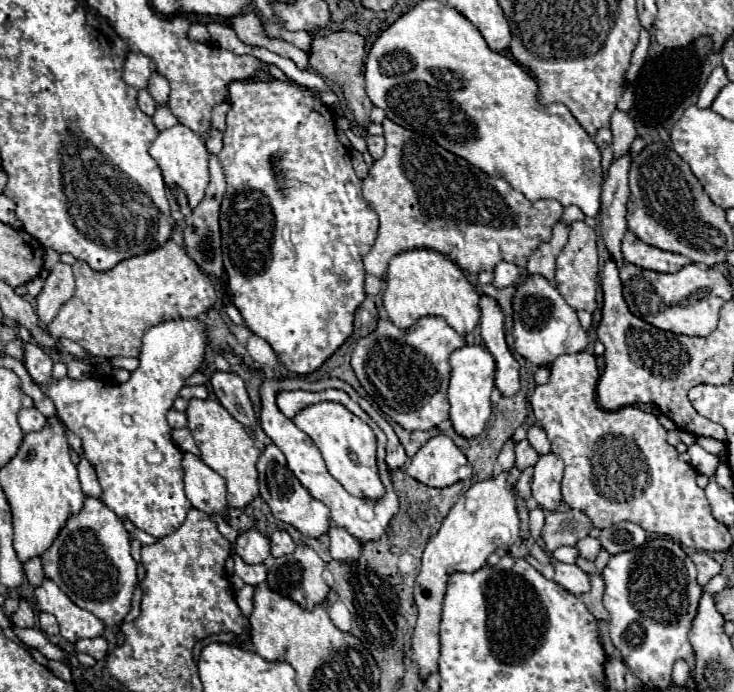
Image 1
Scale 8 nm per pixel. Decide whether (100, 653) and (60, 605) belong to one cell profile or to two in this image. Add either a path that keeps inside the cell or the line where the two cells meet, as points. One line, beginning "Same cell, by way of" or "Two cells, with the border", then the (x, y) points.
Two cells, with the border (73, 646), (76, 644), (76, 641), (79, 641), (80, 639), (102, 636)

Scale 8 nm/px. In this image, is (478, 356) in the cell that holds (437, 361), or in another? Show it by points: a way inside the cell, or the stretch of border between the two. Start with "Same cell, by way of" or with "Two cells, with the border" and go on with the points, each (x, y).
Two cells, with the border (449, 420), (450, 402), (447, 396), (451, 377), (449, 358), (454, 351), (461, 349), (467, 344)

